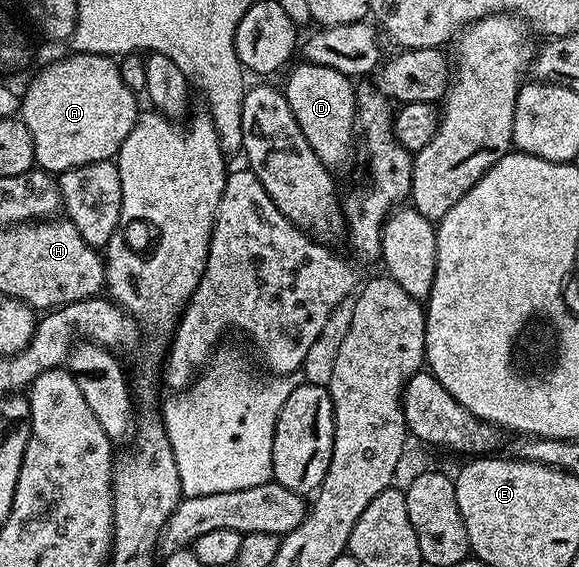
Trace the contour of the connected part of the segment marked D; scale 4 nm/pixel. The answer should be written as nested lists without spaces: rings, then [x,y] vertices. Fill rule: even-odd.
[[[306,61],[299,63],[298,67],[286,77],[285,83],[283,82],[287,105],[291,105],[291,113],[295,113],[295,121],[299,121],[299,129],[303,129],[303,137],[307,137],[307,145],[311,145],[311,149],[315,149],[315,157],[319,157],[319,161],[323,166],[336,169],[336,167],[341,167],[348,161],[349,154],[353,151],[353,131],[355,135],[355,128],[357,127],[357,92],[354,84],[351,82],[350,76],[344,75],[342,72],[336,72],[335,69],[325,68],[323,65],[308,63]]]

